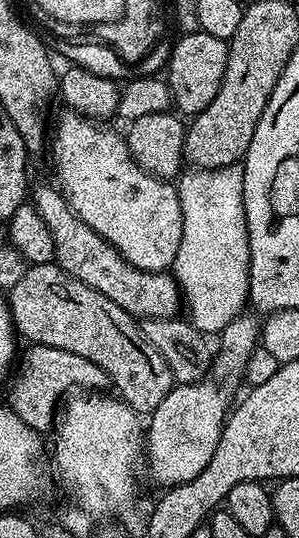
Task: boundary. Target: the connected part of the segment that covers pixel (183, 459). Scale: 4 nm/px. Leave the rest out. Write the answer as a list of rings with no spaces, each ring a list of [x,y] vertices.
[[[248,316],[236,317],[227,327],[220,330],[218,334],[220,345],[218,341],[218,348],[215,350],[208,374],[201,381],[195,381],[189,385],[173,384],[166,399],[162,399],[162,403],[158,403],[158,407],[152,410],[147,418],[146,473],[148,469],[149,475],[160,484],[160,487],[186,483],[190,479],[194,479],[194,475],[198,475],[198,471],[202,471],[202,467],[206,467],[206,463],[210,463],[210,455],[214,455],[214,447],[218,447],[218,439],[224,430],[224,422],[228,420],[228,414],[234,405],[232,396],[235,395],[236,388],[245,380],[247,361],[260,340],[260,325],[254,318]]]

